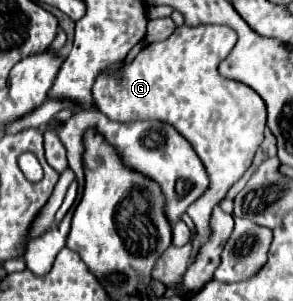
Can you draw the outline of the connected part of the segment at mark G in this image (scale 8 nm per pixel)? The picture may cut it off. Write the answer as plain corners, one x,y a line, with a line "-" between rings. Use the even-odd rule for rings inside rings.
180,26
166,40
148,44
128,66
124,66
120,76
98,76
94,84
96,106
110,120
118,120
118,122
146,120
146,118
162,120
172,124
194,146
196,154
204,162
206,172
210,176
210,188
188,208
188,214
196,224
198,236
202,238
210,234
208,220
212,208
226,196
230,186
242,178
242,174
252,164
254,152
264,140
266,104
262,102
260,94
238,80
224,78
218,72
218,64
232,52
236,40
238,40
236,32
228,26
196,26
196,28

